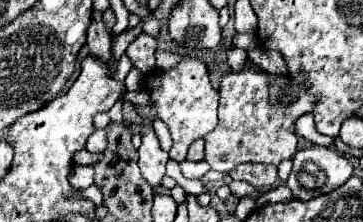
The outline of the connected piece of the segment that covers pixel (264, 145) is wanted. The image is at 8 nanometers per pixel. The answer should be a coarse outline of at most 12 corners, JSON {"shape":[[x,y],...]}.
{"shape":[[243,65],[219,81],[219,123],[205,161],[279,165],[297,153],[295,121],[317,95],[293,93],[275,105],[269,73]]}

